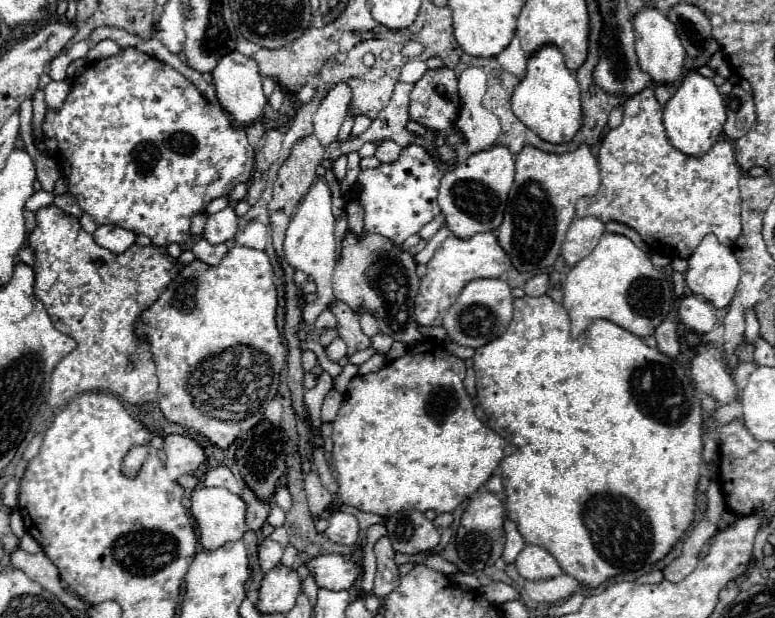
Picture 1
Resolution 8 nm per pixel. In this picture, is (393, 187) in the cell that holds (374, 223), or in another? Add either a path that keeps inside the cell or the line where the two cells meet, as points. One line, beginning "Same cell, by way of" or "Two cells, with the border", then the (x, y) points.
Same cell, by way of (396, 213)

